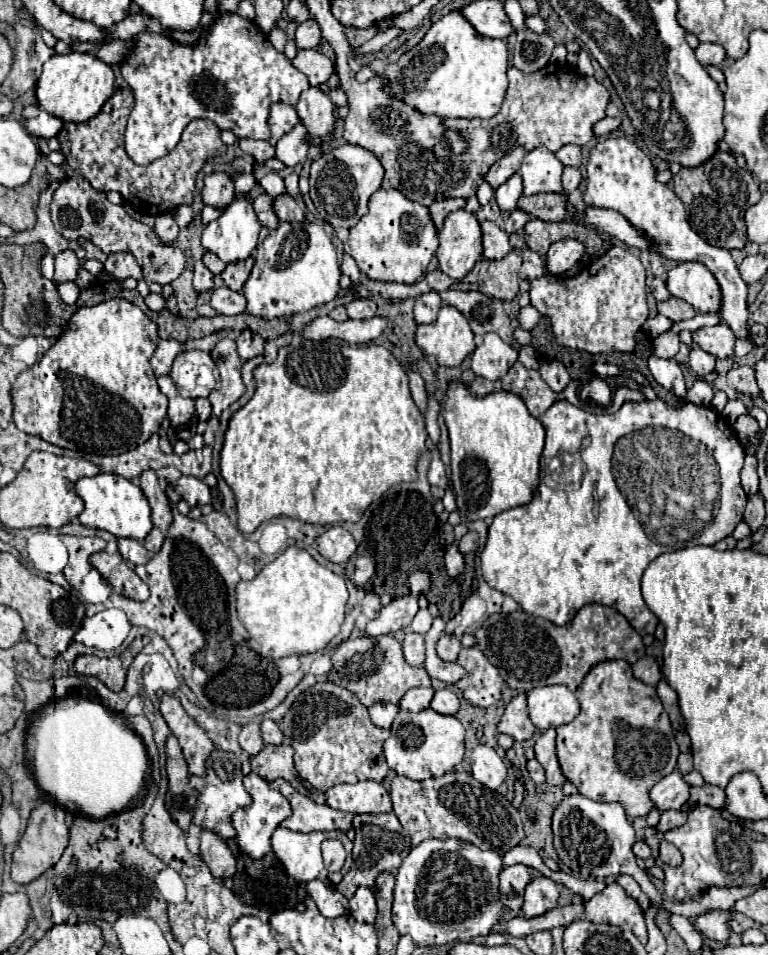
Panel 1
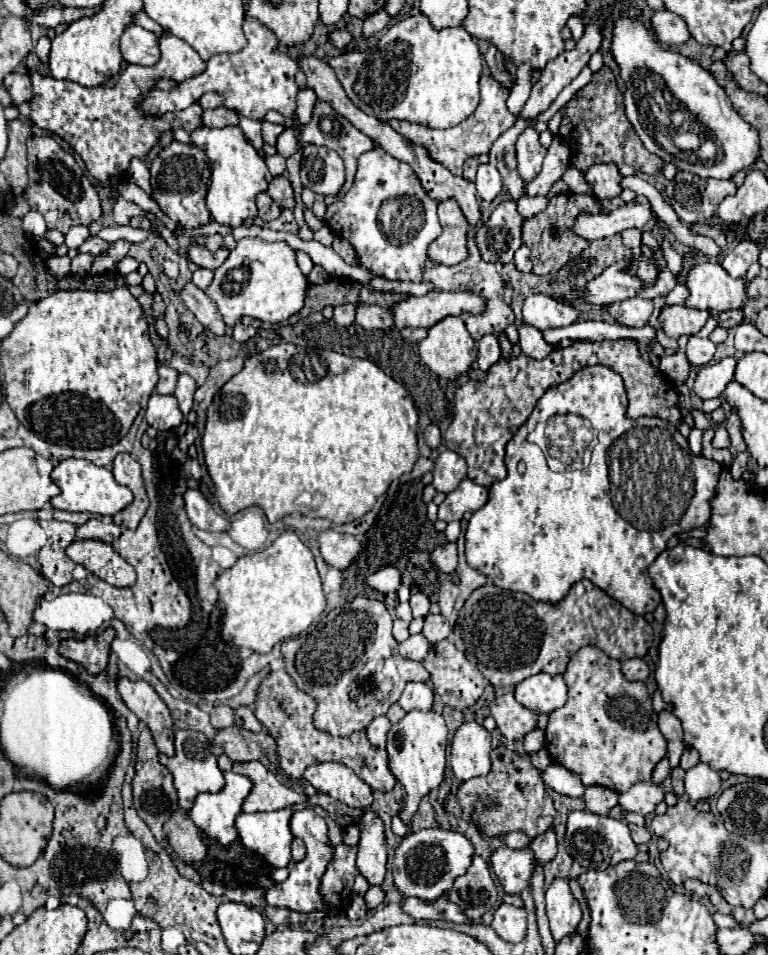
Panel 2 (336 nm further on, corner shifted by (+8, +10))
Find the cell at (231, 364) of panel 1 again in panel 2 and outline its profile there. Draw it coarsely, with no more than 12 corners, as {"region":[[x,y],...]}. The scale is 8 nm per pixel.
{"region":[[192,281],[180,297],[210,335],[224,335],[216,305]]}

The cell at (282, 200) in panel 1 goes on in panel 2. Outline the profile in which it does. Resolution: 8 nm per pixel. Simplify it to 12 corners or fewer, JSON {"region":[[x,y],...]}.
{"region":[[286,175],[274,177],[266,191],[280,209],[294,209]]}

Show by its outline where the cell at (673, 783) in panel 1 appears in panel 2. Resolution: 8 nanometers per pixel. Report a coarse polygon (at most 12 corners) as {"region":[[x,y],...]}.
{"region":[[650,781],[618,795],[624,811],[650,815],[664,791]]}

